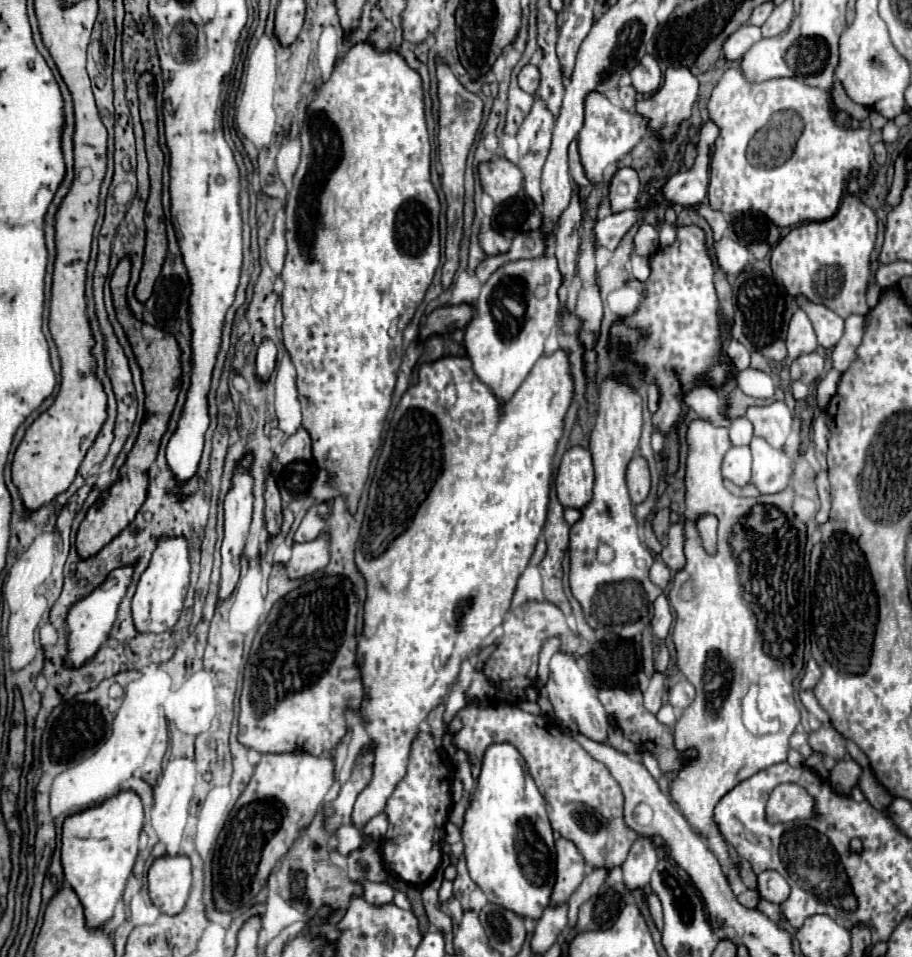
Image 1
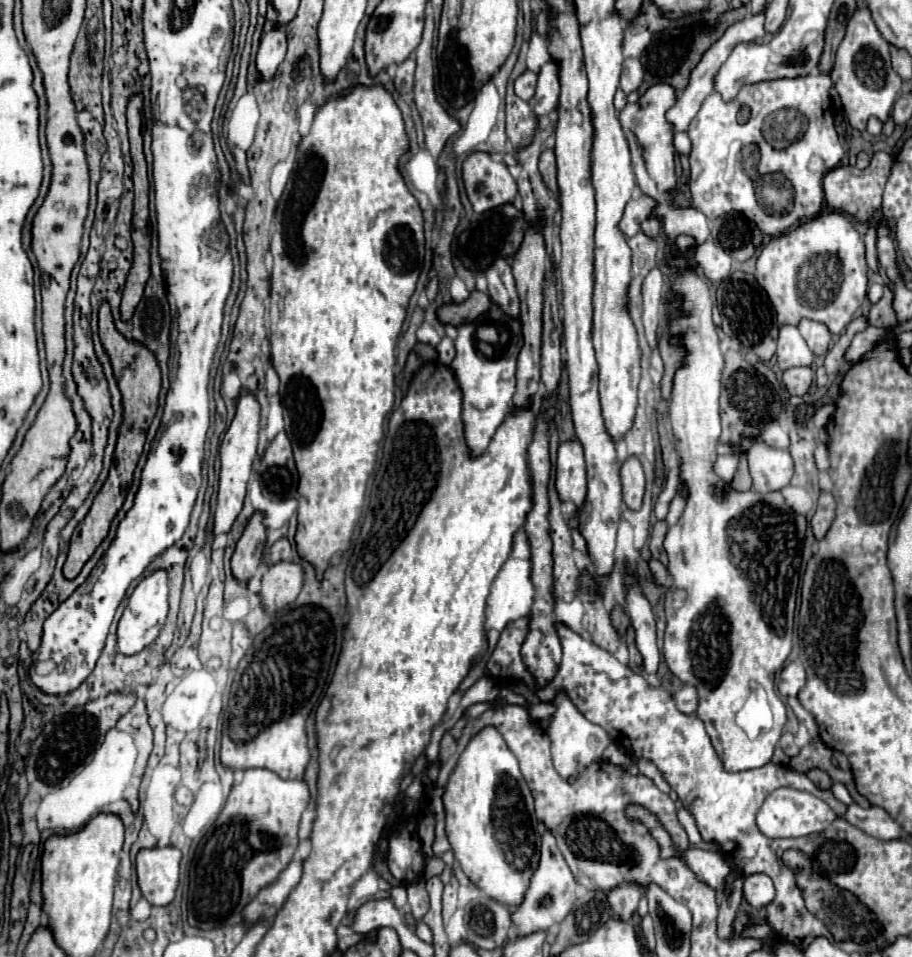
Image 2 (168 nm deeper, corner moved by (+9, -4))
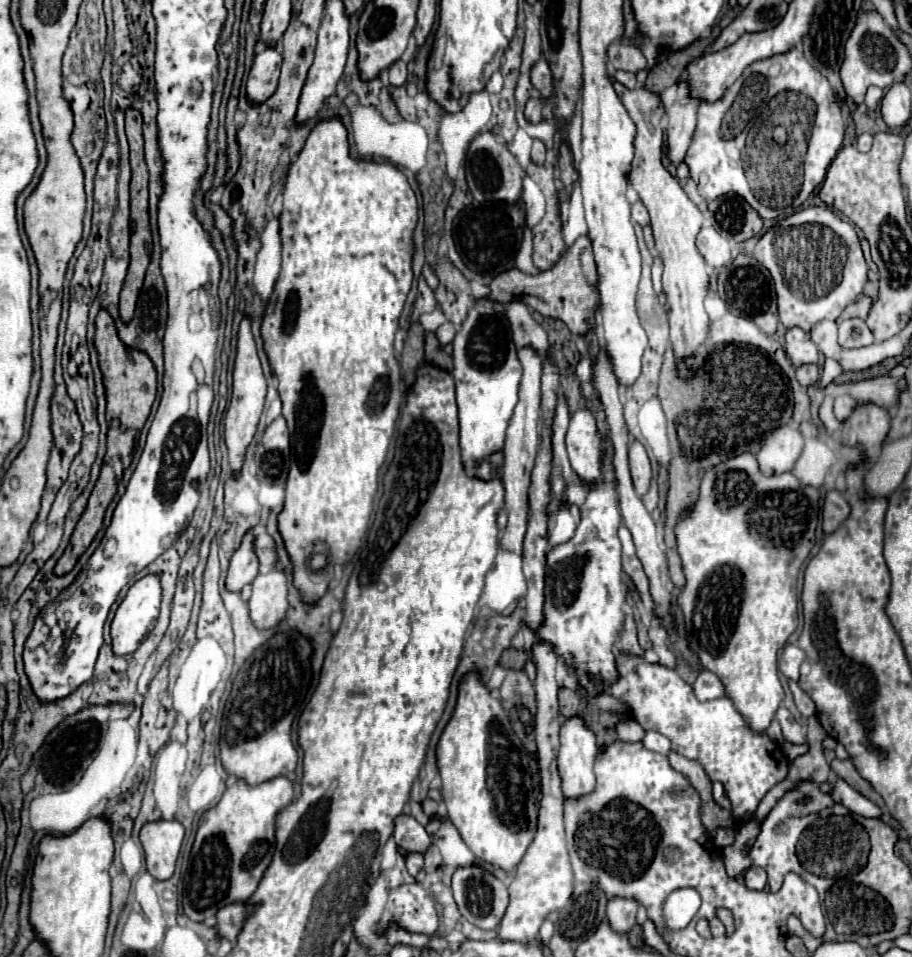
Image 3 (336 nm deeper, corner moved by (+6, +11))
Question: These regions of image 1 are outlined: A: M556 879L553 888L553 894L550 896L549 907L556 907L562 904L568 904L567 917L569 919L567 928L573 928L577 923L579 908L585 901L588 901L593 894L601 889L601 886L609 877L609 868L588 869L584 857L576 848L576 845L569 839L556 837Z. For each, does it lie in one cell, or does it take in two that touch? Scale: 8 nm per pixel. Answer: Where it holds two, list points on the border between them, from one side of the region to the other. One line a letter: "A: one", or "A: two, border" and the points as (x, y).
A: two, border (588, 870), (577, 886), (577, 889), (567, 899), (567, 903)

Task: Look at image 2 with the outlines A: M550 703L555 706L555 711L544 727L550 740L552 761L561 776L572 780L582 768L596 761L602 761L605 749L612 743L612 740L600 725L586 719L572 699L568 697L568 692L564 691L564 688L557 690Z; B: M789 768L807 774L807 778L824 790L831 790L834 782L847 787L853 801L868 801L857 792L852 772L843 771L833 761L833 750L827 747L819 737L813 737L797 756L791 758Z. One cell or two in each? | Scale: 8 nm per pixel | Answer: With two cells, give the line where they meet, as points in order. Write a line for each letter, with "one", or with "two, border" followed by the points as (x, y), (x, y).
A: one
B: two, border (805, 773), (814, 767), (821, 768), (833, 782)

